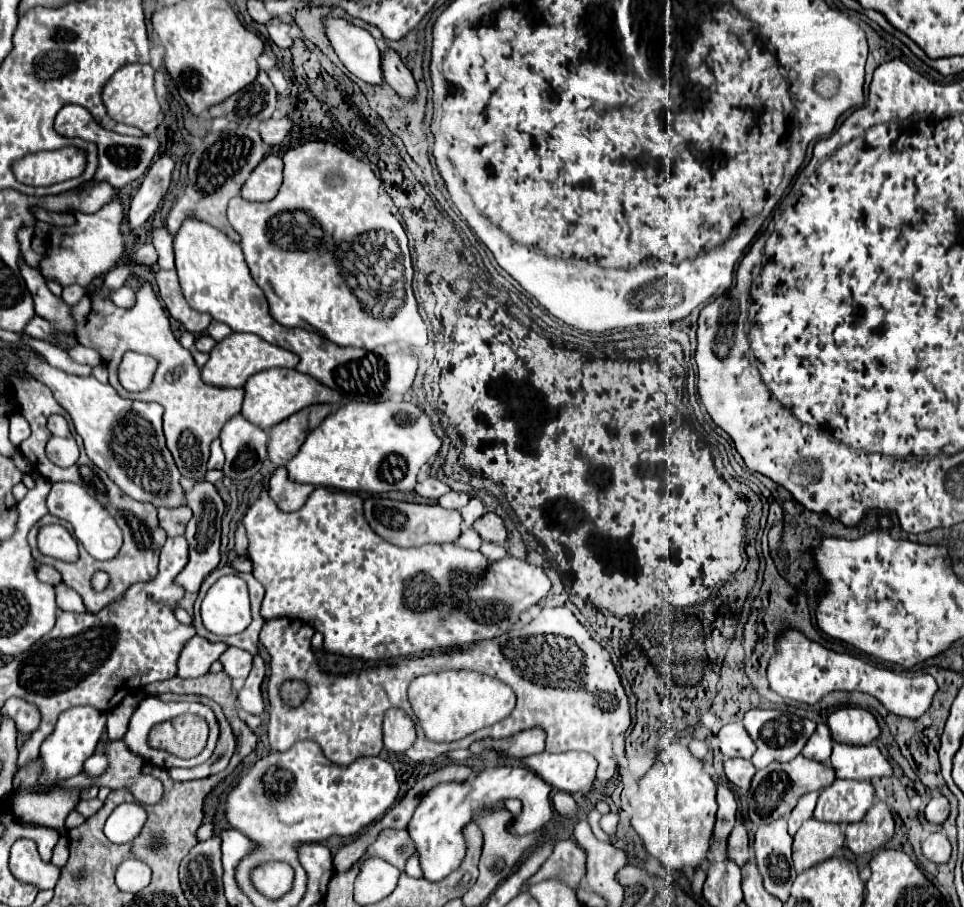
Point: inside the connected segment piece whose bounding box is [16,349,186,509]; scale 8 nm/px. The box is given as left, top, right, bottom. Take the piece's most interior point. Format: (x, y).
(124, 438)

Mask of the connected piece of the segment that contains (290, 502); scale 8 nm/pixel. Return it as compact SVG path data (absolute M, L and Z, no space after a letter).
M278 467L270 479L270 497L274 499L274 503L282 509L282 511L298 511L308 495L314 491L312 485L300 485L300 483L292 483L288 477L286 477L286 469L284 467Z

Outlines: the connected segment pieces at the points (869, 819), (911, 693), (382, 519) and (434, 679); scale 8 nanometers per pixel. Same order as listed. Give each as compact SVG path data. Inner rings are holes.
M874 803L866 817L846 827L846 845L852 853L872 853L894 835L894 817L886 803Z
M790 627L784 629L782 635L776 639L776 651L768 661L768 681L770 681L770 689L774 693L778 693L780 697L788 697L788 699L802 701L808 705L818 703L824 695L828 695L832 691L860 691L860 693L876 697L890 713L894 713L898 717L908 717L908 719L920 719L932 705L934 693L938 691L936 679L930 673L911 670L897 672L893 669L870 664L856 656L848 655L848 653L836 653L836 651L808 639L798 629L790 629Z
M370 497L364 501L364 515L368 525L386 541L398 547L420 547L428 543L454 543L460 537L462 517L458 511L440 505L416 505L392 499Z
M444 671L416 677L408 688L408 700L430 741L458 741L502 721L516 705L516 695L508 685L476 671ZM482 717L488 717L488 721L482 721Z

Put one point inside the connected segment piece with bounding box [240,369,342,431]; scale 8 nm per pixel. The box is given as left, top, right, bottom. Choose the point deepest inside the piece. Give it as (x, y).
(273, 395)

